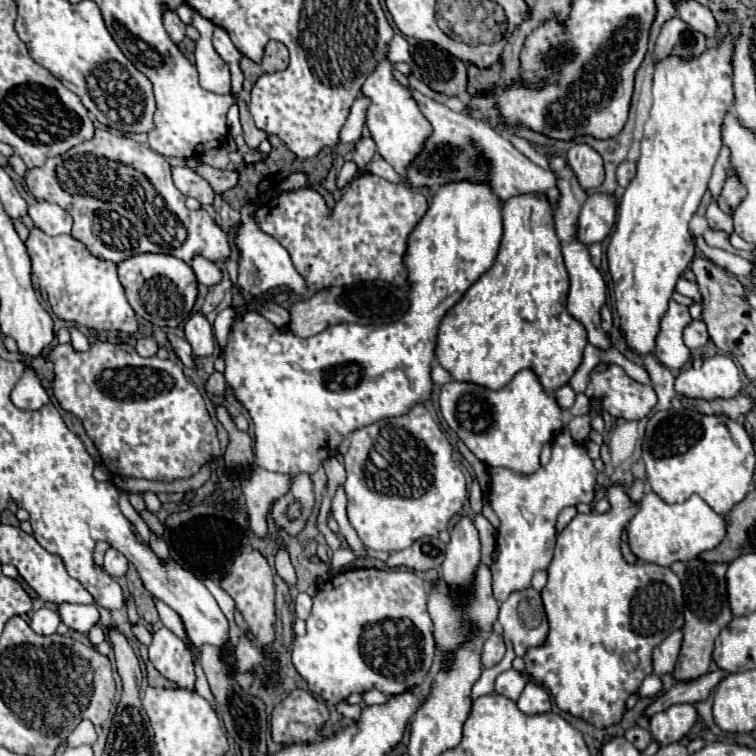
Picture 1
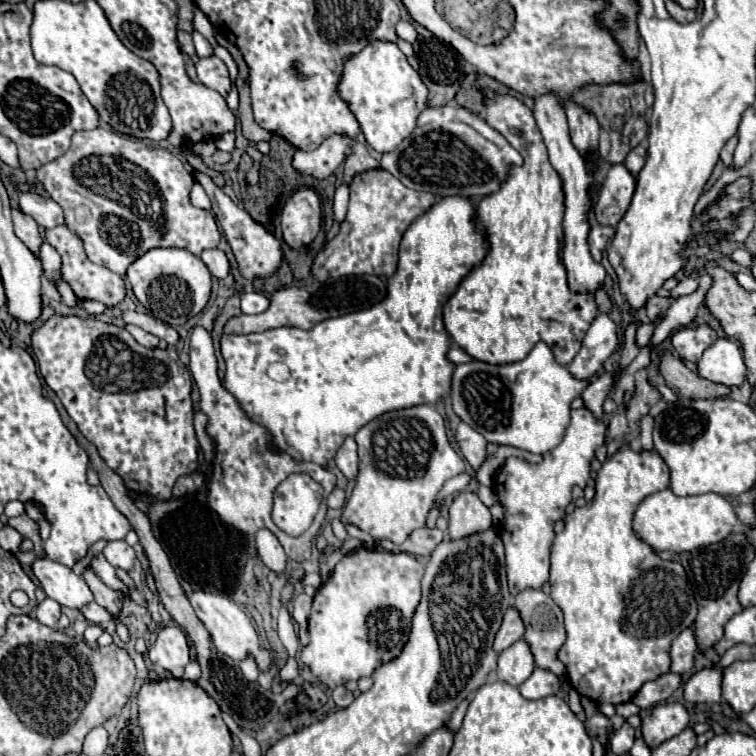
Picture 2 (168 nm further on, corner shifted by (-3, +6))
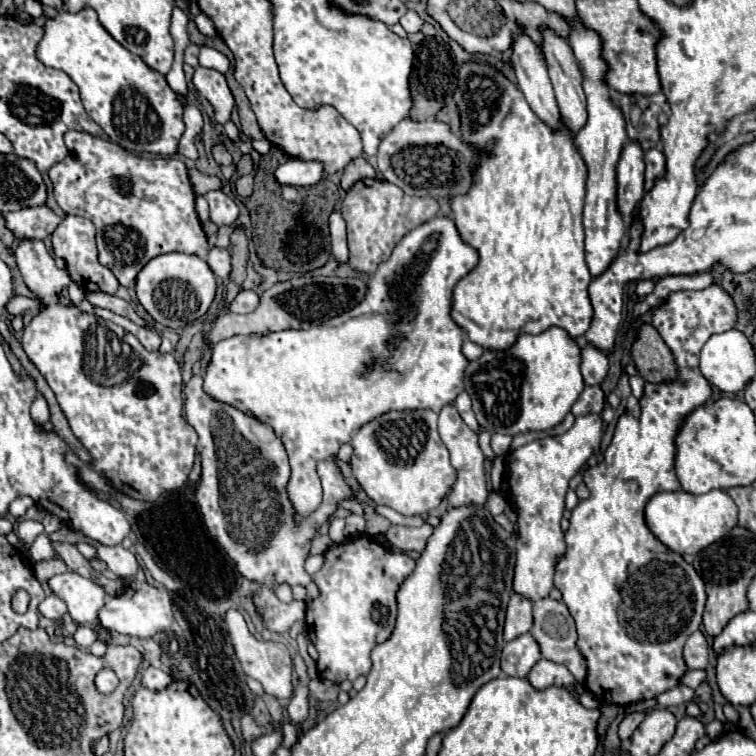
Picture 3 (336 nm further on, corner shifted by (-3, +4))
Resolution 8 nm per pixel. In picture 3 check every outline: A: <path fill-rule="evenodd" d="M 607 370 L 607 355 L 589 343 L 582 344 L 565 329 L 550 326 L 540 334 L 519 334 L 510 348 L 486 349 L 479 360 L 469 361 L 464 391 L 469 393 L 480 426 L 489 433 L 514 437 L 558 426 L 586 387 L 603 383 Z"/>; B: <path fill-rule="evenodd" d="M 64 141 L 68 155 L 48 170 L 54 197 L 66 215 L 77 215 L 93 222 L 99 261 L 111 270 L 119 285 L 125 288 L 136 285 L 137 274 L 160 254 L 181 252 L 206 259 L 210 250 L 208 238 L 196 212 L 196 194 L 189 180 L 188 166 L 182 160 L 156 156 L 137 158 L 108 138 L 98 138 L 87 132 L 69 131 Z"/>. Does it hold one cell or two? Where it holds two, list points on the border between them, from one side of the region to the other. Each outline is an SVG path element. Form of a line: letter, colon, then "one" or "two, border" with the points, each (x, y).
A: two, border (583, 344), (580, 348), (579, 371), (585, 387)
B: one

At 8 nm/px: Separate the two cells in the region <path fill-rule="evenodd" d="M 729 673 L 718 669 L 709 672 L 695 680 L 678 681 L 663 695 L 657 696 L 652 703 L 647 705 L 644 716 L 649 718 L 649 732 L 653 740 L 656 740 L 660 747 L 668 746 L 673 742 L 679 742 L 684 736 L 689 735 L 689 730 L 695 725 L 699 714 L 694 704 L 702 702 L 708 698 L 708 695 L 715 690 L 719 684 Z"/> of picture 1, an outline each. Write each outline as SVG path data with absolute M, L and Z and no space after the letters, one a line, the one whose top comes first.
M718 669L709 672L695 680L678 681L663 695L657 696L652 703L647 705L644 716L651 717L657 712L667 710L674 704L696 704L708 698L708 695L715 690L719 684L729 673Z
M674 704L649 717L649 732L660 747L679 742L689 735L689 730L699 719L697 709L692 704Z

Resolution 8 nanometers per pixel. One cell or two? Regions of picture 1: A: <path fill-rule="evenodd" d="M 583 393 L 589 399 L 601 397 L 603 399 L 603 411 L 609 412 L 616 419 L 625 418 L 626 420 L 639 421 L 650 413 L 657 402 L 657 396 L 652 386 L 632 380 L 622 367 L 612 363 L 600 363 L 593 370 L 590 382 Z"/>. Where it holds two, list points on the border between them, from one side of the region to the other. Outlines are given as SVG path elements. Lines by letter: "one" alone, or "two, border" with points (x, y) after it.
A: one

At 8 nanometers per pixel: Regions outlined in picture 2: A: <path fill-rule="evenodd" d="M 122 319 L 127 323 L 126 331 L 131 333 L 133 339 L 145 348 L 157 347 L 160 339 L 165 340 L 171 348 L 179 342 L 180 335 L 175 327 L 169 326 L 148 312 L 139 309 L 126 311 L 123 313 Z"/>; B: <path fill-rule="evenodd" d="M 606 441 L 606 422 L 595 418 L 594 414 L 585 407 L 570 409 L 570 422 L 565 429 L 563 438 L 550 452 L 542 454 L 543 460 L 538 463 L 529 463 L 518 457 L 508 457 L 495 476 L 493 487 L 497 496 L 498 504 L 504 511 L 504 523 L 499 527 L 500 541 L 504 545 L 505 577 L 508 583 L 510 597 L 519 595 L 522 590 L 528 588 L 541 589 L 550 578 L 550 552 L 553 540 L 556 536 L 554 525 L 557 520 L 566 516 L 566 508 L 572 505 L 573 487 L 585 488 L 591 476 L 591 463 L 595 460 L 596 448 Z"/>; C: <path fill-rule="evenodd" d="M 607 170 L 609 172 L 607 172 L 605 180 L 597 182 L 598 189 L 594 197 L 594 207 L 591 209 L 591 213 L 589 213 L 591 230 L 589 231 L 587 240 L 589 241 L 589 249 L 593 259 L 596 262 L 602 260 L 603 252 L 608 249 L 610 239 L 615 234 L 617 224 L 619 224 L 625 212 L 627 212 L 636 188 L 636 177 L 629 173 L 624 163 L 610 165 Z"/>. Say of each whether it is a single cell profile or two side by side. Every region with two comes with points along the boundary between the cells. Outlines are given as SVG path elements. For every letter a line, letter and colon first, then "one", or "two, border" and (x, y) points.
A: two, border (127, 325), (138, 325), (159, 339)
B: one
C: two, border (593, 208), (594, 218), (599, 223), (610, 225), (614, 229)

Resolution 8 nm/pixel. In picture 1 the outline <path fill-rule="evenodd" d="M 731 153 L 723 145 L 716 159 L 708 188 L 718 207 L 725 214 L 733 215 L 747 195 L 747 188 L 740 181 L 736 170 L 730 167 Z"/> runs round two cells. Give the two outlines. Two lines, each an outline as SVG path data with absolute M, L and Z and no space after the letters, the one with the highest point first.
M723 145L719 153L718 159L716 159L711 178L709 180L708 188L711 192L713 199L718 199L720 191L724 185L728 169L730 167L731 153L730 150Z
M729 167L720 196L718 196L718 199L715 199L718 207L725 214L733 215L736 207L742 203L746 195L746 186L740 181L736 170Z

